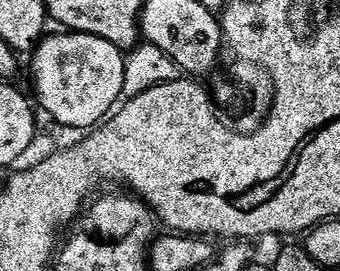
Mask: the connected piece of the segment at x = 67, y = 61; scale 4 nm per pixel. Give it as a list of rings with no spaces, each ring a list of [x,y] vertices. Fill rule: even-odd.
[[[71,31],[56,32],[60,33],[54,34],[53,37],[45,36],[31,54],[33,55],[32,85],[36,88],[37,97],[35,100],[38,105],[38,100],[40,100],[39,108],[41,110],[44,108],[58,124],[65,125],[68,129],[91,130],[99,126],[117,108],[118,102],[125,96],[123,89],[125,54],[118,47],[114,47],[114,43],[98,35]]]

